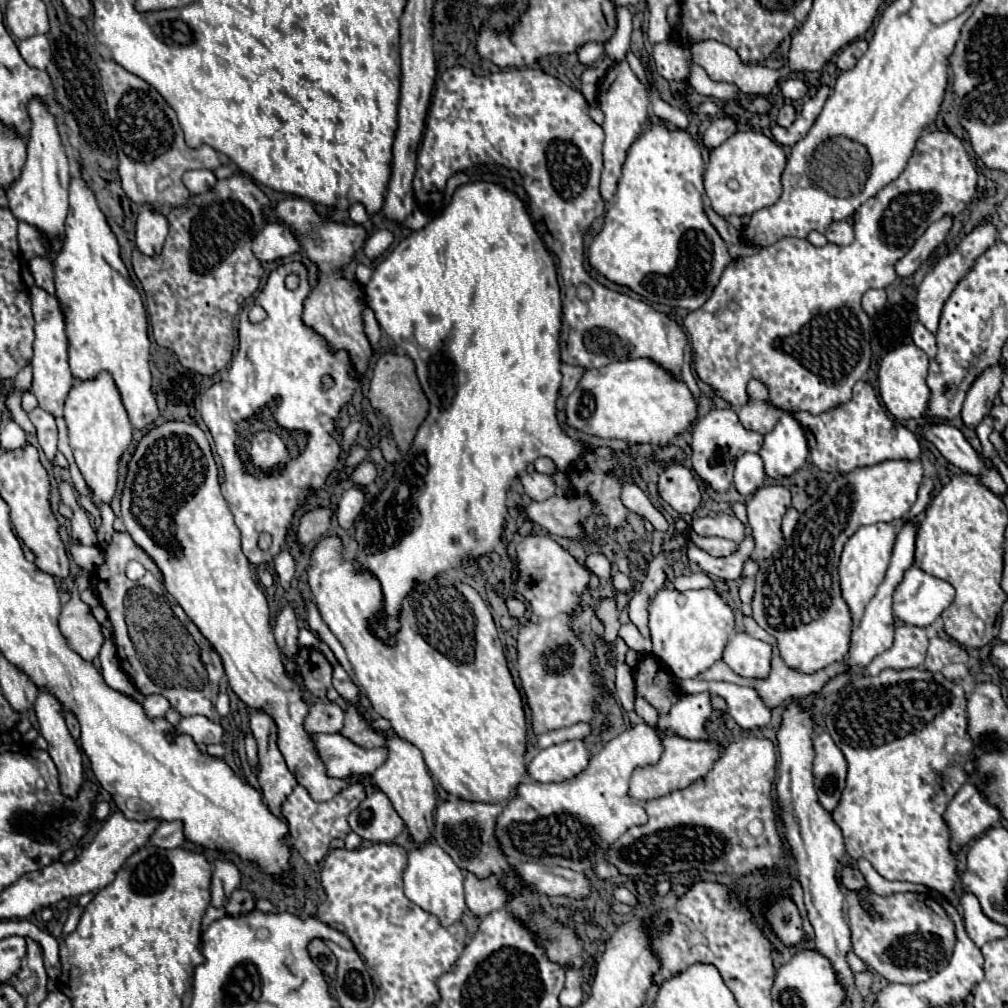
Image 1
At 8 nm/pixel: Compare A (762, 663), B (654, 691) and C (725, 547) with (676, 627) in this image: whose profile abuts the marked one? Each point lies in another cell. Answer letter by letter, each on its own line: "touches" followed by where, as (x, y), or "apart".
A: touches (726, 643)
B: touches (664, 664)
C: apart

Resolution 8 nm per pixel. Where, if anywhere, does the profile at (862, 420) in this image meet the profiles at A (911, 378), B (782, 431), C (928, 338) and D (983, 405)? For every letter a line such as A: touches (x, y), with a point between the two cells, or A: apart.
A: touches (886, 410)
B: touches (804, 434)
C: apart
D: apart

